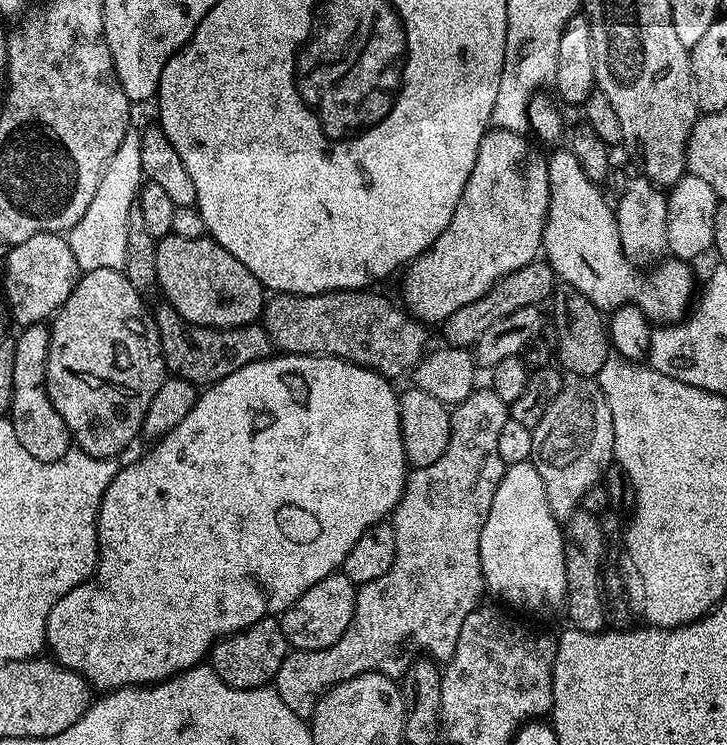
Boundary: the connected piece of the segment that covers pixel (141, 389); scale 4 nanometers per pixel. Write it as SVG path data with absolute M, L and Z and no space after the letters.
M90 270L83 273L77 280L70 298L60 307L50 320L50 350L46 362L46 388L50 394L50 400L54 402L54 408L58 414L62 414L62 420L66 422L68 432L72 435L75 447L81 452L91 456L106 456L109 458L119 457L119 452L131 442L137 435L141 435L146 418L146 410L150 410L150 402L154 402L154 394L164 385L166 369L164 367L164 355L160 345L160 335L156 325L156 317L147 308L145 297L140 296L138 290L131 284L129 278L121 270Z

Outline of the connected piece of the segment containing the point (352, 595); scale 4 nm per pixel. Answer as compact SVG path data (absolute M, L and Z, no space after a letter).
M343 571L331 572L322 582L310 586L306 594L302 594L279 617L282 630L286 634L289 645L301 652L329 648L342 638L342 634L350 626L352 615L356 609L357 585L344 576Z

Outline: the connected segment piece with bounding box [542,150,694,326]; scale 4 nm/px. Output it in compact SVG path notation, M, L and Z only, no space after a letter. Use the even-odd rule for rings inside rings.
M571 150L549 155L547 162L550 206L542 256L557 277L574 286L574 290L582 290L582 294L601 310L615 310L624 304L632 304L647 320L660 326L681 319L694 300L692 272L688 269L691 267L683 260L668 258L657 263L649 276L639 272L636 269L639 267L624 253L613 205L604 201L601 185L582 174L582 166L578 166L578 158L574 158Z

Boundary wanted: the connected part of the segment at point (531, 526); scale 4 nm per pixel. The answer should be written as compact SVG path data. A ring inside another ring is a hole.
M523 460L517 464L509 464L502 474L502 482L498 482L498 490L494 490L494 502L490 502L490 514L486 514L486 526L482 526L480 539L480 561L484 575L484 587L489 593L493 592L504 604L517 608L520 612L552 612L555 608L563 609L566 604L566 558L564 557L564 533L561 521L554 518L550 506L546 502L546 486L542 486L542 478L531 460Z

